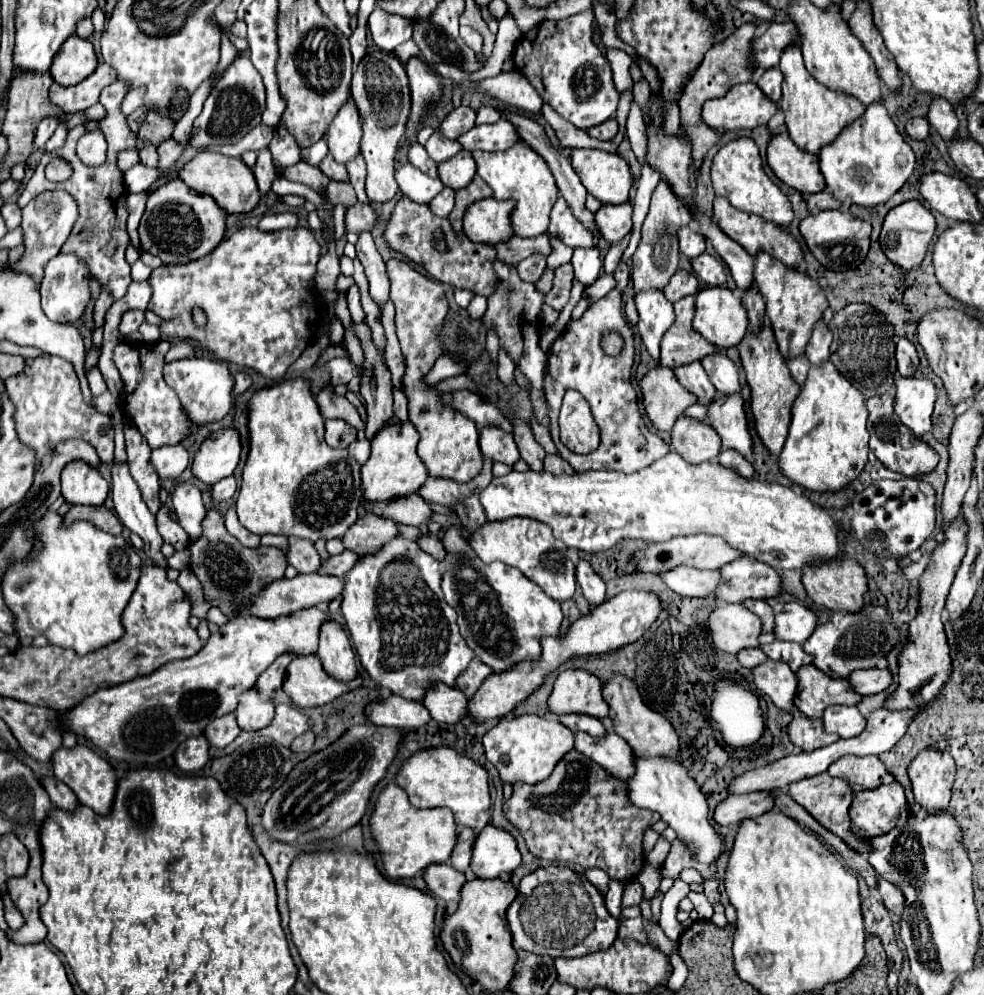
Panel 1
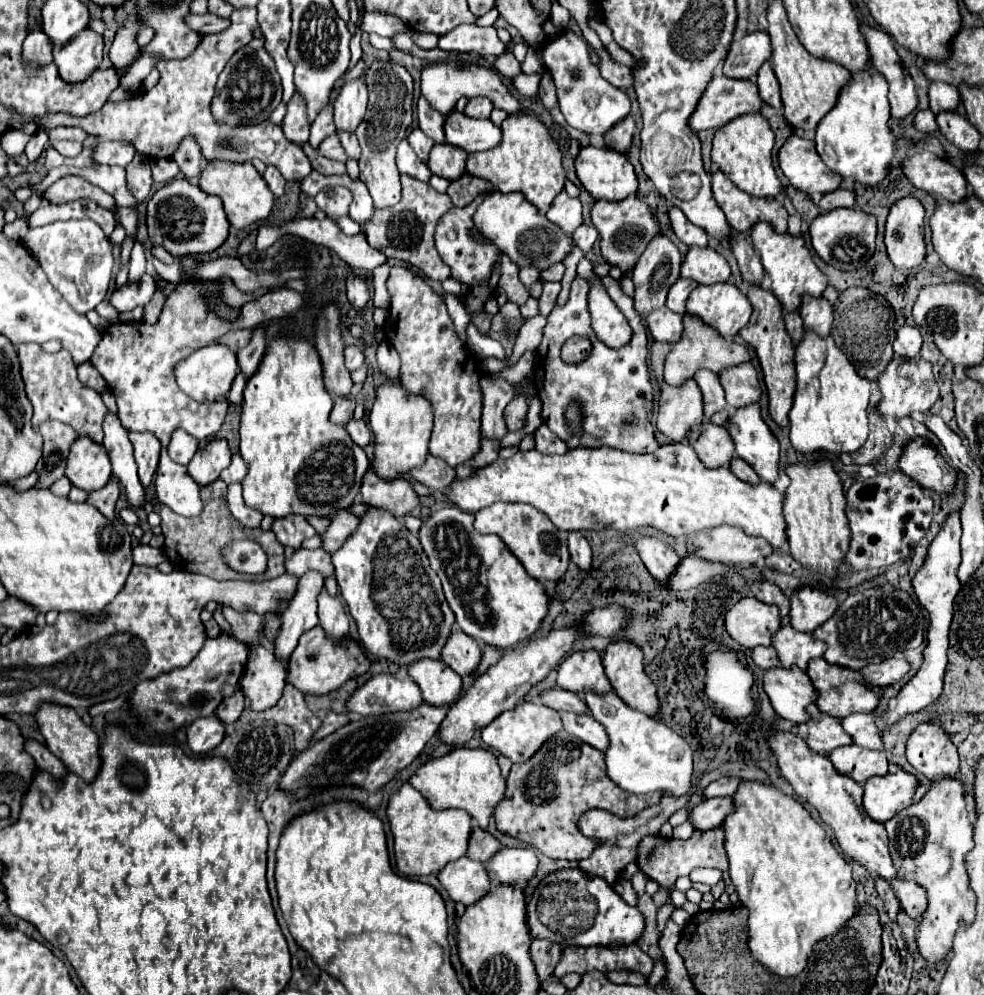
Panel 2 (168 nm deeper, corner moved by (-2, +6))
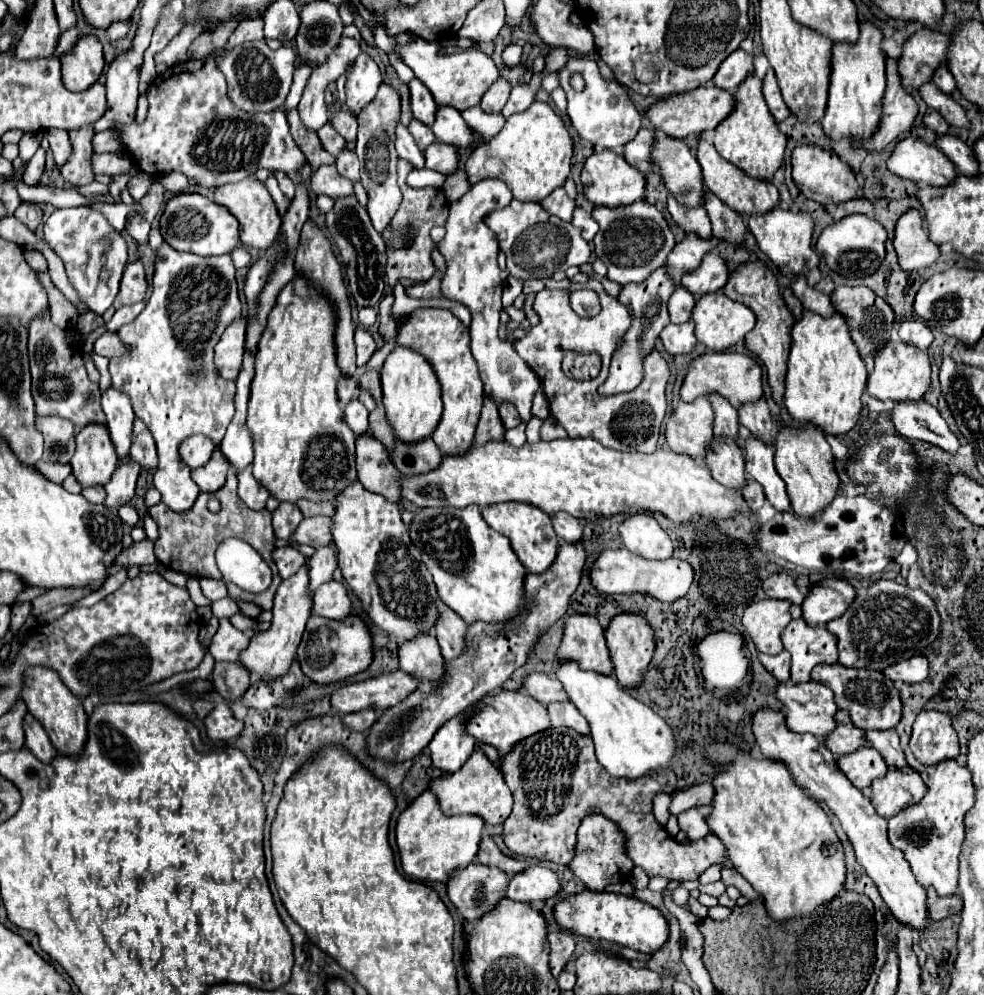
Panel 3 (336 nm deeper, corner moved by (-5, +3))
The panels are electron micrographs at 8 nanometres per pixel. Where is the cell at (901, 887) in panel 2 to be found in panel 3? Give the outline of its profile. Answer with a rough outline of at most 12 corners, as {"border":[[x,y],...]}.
{"border":[[927,888],[933,920],[961,912],[961,896],[939,896]]}

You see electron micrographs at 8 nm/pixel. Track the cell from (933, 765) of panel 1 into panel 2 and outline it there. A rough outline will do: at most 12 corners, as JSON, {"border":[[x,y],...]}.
{"border":[[918,725],[906,759],[930,781],[958,775],[940,725]]}

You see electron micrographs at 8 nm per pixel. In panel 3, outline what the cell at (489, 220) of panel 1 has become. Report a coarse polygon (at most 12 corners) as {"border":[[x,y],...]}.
{"border":[[511,200],[485,222],[515,278],[589,262],[577,228]]}

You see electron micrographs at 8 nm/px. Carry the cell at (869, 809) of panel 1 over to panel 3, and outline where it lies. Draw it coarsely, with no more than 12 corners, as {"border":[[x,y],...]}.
{"border":[[889,770],[871,784],[871,804],[891,818],[927,792],[917,772]]}

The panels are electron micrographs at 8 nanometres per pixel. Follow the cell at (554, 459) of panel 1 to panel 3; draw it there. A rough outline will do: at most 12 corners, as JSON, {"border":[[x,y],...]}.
{"border":[[549,414],[541,426],[541,440],[567,438],[565,428]]}

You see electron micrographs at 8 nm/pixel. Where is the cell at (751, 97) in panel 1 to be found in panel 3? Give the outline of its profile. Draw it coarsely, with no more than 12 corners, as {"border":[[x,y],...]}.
{"border":[[717,86],[651,104],[655,130],[683,140],[713,130],[733,110]]}

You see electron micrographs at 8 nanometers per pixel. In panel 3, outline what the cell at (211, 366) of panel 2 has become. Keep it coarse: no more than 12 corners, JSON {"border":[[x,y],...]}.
{"border":[[245,316],[215,346],[217,372],[235,380],[245,352]]}

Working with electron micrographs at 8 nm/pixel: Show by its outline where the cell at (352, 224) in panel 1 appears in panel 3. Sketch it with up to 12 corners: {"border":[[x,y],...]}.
{"border":[[335,164],[311,174],[311,190],[337,198],[353,194],[351,180]]}

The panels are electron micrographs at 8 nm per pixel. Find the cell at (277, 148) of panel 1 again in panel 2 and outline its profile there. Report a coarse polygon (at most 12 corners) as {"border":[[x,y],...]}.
{"border":[[298,93],[282,121],[284,137],[294,145],[308,143],[310,123]]}

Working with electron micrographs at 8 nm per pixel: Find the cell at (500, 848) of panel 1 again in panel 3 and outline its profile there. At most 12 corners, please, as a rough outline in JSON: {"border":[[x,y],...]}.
{"border":[[545,866],[513,876],[507,898],[533,904],[557,898],[561,878]]}

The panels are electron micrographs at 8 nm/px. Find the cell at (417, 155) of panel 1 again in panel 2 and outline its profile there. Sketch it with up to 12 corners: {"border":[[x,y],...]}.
{"border":[[420,129],[408,135],[408,143],[428,163],[434,141],[428,139]]}

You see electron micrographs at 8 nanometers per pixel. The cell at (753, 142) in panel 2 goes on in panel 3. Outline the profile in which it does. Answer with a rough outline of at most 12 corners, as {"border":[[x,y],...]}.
{"border":[[753,72],[713,144],[749,176],[771,178],[787,136]]}

